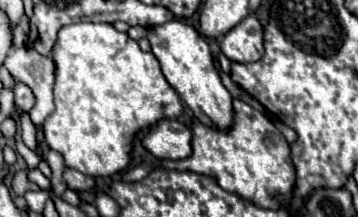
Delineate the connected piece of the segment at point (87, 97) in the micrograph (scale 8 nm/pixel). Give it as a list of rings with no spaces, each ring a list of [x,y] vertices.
[[[71,23],[61,27],[53,47],[55,63],[55,111],[43,123],[45,143],[63,155],[65,165],[91,177],[107,177],[127,169],[133,135],[139,129],[155,125],[159,119],[181,115],[183,103],[175,89],[165,81],[159,61],[153,53],[143,53],[127,33],[119,33],[109,23]]]

